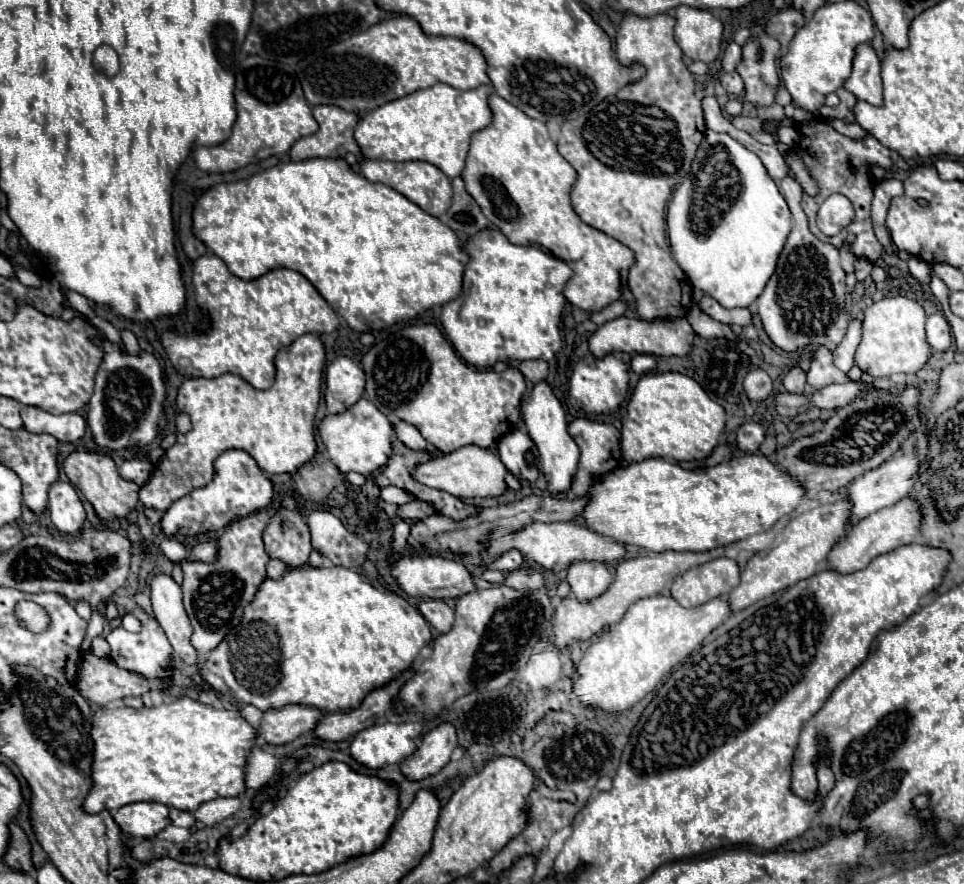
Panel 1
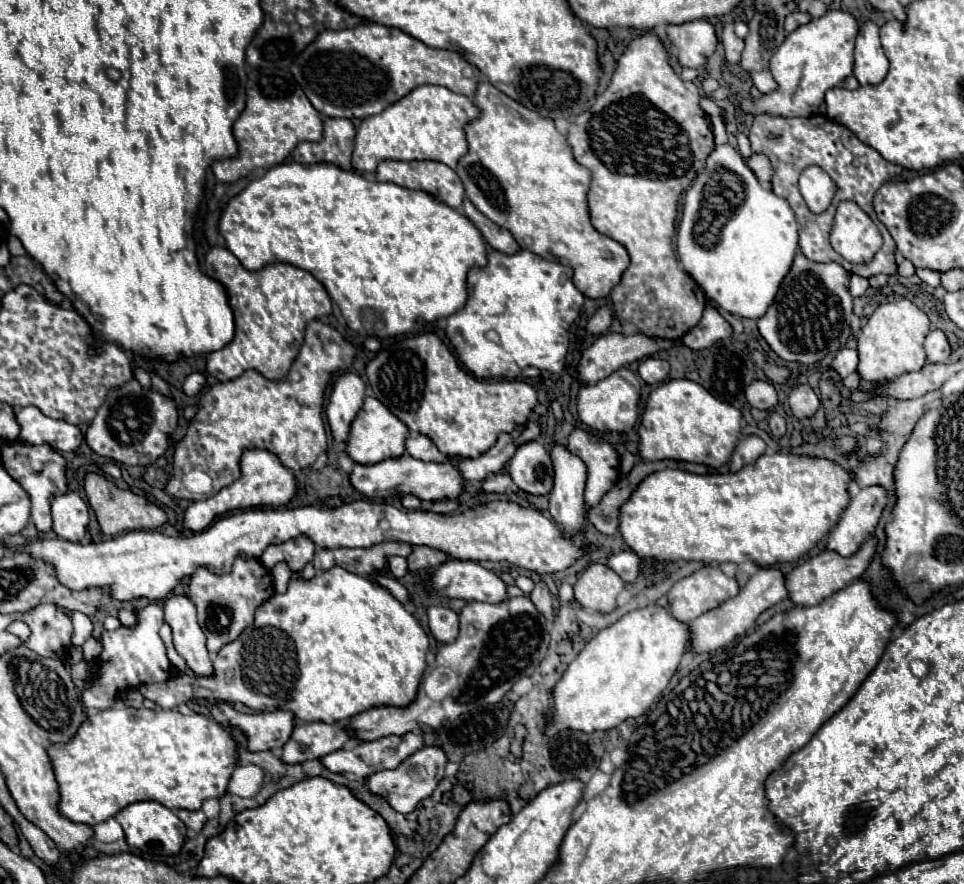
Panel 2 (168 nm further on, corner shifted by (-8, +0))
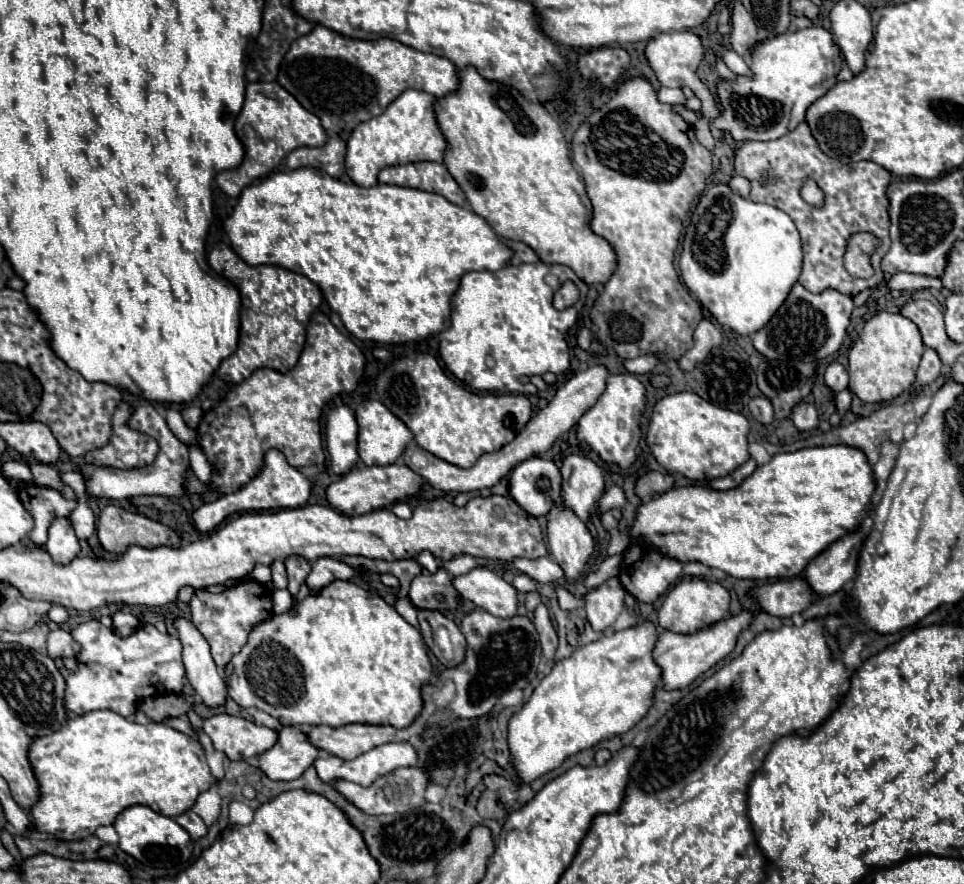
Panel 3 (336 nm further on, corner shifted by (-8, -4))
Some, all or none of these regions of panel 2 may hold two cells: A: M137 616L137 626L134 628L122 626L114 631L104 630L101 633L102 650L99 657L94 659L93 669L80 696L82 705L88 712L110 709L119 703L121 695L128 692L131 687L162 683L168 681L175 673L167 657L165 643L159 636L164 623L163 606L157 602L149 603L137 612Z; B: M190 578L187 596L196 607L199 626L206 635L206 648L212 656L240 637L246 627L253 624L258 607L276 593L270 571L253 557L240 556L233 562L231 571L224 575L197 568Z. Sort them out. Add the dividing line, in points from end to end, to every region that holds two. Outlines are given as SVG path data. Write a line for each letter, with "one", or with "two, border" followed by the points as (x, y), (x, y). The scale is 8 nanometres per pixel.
A: one
B: one

